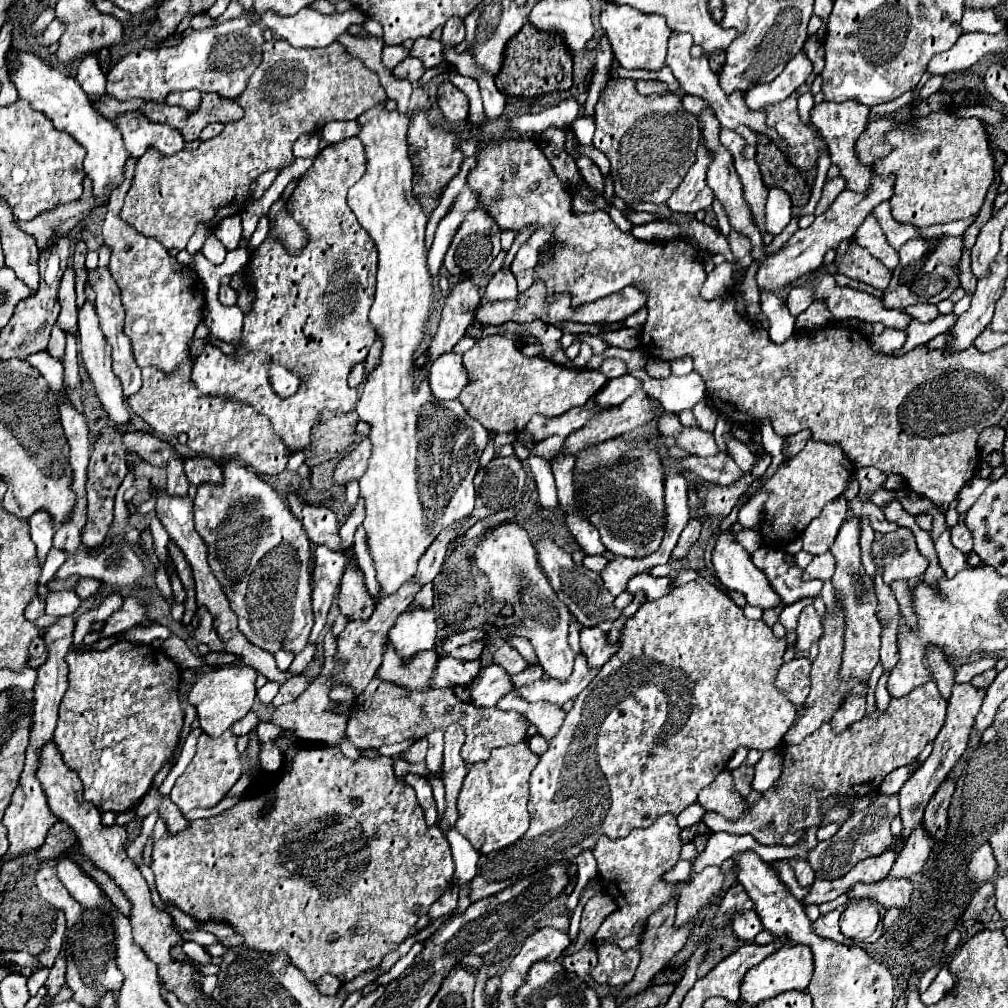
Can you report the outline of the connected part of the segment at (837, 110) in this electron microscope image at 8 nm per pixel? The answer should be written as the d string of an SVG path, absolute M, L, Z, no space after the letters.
M823 101L811 109L811 125L829 143L831 163L835 163L841 169L841 175L847 179L847 189L851 189L851 191L865 191L865 187L869 185L869 179L871 179L871 167L861 165L855 155L855 141L867 129L867 123L869 123L869 107L861 105L857 101L843 101L843 103Z

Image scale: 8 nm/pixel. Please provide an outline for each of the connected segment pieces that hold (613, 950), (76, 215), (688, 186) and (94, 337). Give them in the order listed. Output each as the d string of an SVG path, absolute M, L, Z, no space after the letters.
M607 943L605 947L599 947L597 951L599 963L591 971L591 977L595 983L611 985L611 987L623 987L629 981L633 981L641 953L637 949L621 951L619 947L613 947Z
M85 177L83 195L77 201L59 205L59 207L55 207L55 209L51 209L47 213L37 215L31 221L25 221L25 223L17 221L17 225L21 229L33 233L35 239L37 239L37 247L45 249L45 243L49 243L49 239L55 235L55 231L59 231L59 229L61 231L75 229L93 211L95 205L97 205L97 201L95 201L95 195L93 195L91 179Z
M701 143L695 165L689 169L687 177L667 201L667 207L673 213L695 215L697 211L711 207L715 195L705 183L705 165L709 165L709 151L705 151L705 145Z
M85 301L85 305L79 309L79 343L81 343L81 357L85 361L85 367L95 383L95 391L97 397L101 399L105 411L109 413L111 421L117 427L131 427L131 419L129 419L129 411L125 407L123 395L121 395L121 383L117 379L117 375L113 375L111 369L111 355L109 355L109 343L99 327L99 319L97 319L97 309L91 301Z

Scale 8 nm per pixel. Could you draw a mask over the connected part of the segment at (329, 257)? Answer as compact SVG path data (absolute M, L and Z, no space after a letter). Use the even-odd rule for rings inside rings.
M355 137L333 143L319 153L313 167L299 179L295 193L287 201L287 209L293 219L297 219L297 223L301 223L309 231L309 247L305 247L301 255L293 257L283 251L279 243L265 239L263 245L251 253L245 277L257 291L257 299L253 311L245 315L243 347L239 347L237 355L233 357L225 355L215 345L205 345L193 365L193 383L199 391L249 403L261 415L267 415L271 419L277 435L281 435L283 443L293 451L309 451L311 427L323 409L335 409L343 413L355 409L359 395L347 385L347 375L353 365L367 357L371 345L377 339L377 331L369 323L369 307L373 303L373 275L377 273L377 247L373 247L373 241L369 239L369 235L365 235L363 227L357 223L357 217L353 215L353 211L349 211L349 205L345 201L347 191L361 179L363 173L365 153L361 141L357 141ZM341 291L345 291L345 299L337 299ZM271 361L289 367L289 371L303 379L301 391L297 391L297 395L289 399L279 399L279 395L273 395L273 387L269 383Z

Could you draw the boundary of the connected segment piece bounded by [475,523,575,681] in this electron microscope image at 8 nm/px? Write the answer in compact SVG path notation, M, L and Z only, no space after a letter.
M503 523L489 529L491 531L487 531L483 543L477 547L475 563L483 573L487 573L491 595L497 601L505 601L515 607L515 615L521 619L521 623L525 623L525 627L521 627L521 637L527 637L533 643L543 671L557 681L569 679L575 663L575 653L567 643L571 611L557 599L557 593L549 587L549 581L537 561L535 547L531 545L527 531L517 523Z

